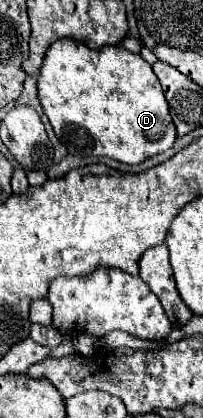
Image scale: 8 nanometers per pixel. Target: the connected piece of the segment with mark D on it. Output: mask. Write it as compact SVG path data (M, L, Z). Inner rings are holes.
M61 38L45 54L37 88L55 136L73 156L93 154L139 164L175 142L169 106L151 64L123 46L89 50L75 38Z

